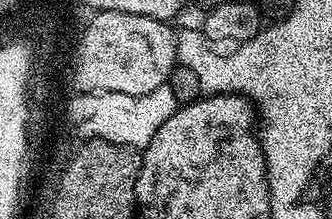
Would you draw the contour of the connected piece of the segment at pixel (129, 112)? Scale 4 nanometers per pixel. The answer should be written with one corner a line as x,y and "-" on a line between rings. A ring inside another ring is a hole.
166,84
143,96
127,96
121,92
104,97
78,99
72,106
72,121
84,134
96,132
106,136
107,141
116,146
144,148
149,142
149,136
155,136
155,132
159,132
163,120
171,117
178,105
177,94
172,85

